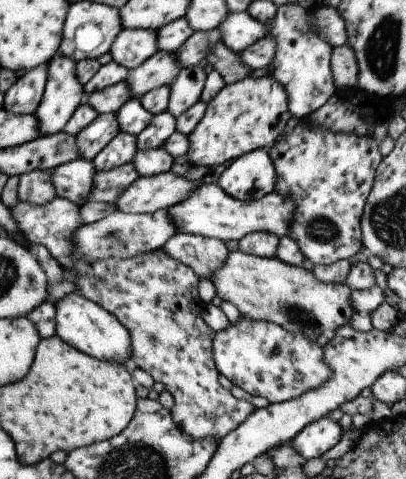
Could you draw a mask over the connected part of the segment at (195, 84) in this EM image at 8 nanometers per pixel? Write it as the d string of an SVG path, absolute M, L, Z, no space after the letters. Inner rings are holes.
M201 66L184 67L169 85L167 111L176 118L200 100L206 78Z

